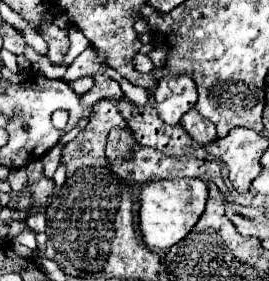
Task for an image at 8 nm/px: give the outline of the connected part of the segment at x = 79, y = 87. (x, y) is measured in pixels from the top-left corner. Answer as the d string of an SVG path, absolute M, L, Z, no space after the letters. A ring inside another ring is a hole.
M92 76L82 77L70 82L69 85L74 92L81 95L88 92L94 86L94 78Z

